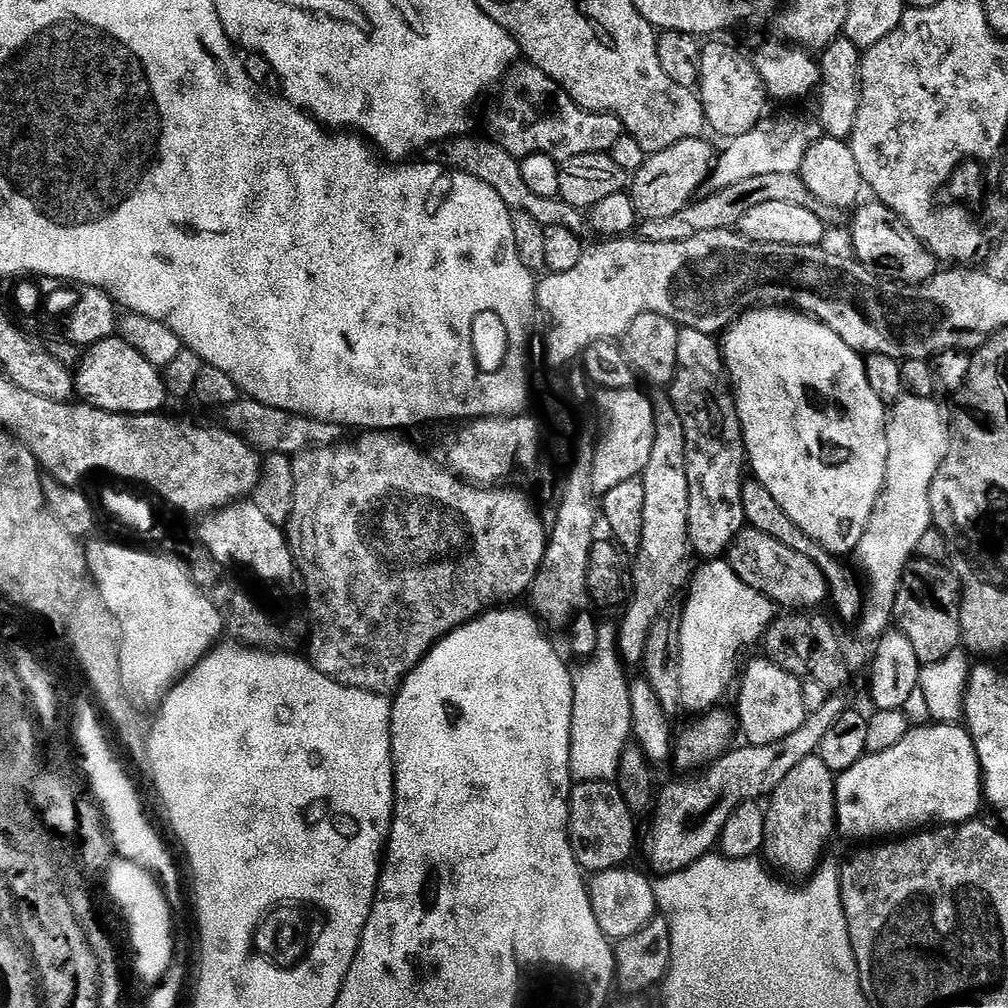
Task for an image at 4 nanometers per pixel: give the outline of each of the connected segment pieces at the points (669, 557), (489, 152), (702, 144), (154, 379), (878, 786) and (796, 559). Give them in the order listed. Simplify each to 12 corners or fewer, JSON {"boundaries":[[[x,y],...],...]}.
{"boundaries":[[[651,393],[642,546],[618,627],[625,665],[670,606],[690,556],[686,430]],[[447,136],[431,159],[494,186],[544,228],[584,232],[581,209],[534,194],[520,160],[490,138]],[[695,136],[653,152],[630,180],[641,221],[678,214],[714,151]],[[116,334],[83,353],[74,392],[128,416],[159,413],[161,369]],[[959,723],[836,776],[839,835],[964,824],[985,800]],[[757,528],[726,561],[781,609],[829,599],[813,560]]]}

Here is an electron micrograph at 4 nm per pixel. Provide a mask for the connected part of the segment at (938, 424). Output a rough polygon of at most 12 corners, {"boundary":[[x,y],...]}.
{"boundary":[[907,394],[888,412],[886,478],[854,553],[860,632],[893,627],[896,595],[933,527],[946,412]]}

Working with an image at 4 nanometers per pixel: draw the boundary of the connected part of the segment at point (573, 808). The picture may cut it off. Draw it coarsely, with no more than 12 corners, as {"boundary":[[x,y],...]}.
{"boundary":[[579,781],[568,837],[581,869],[627,865],[636,820],[615,783]]}

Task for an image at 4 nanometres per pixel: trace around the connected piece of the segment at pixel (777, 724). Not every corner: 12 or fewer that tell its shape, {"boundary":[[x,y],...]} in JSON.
{"boundary":[[759,658],[744,674],[745,741],[770,746],[808,717],[801,677]]}

